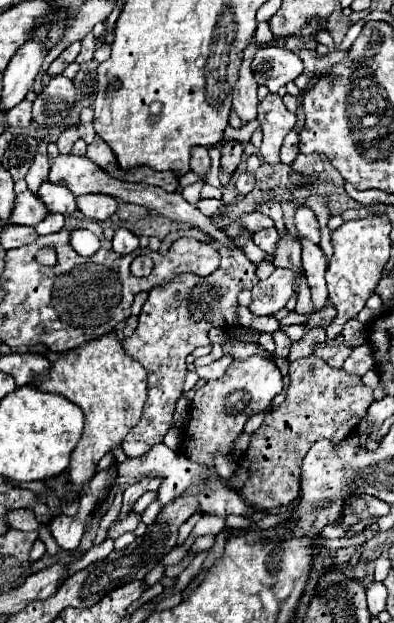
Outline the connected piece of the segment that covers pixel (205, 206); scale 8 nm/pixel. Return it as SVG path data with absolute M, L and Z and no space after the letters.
M201 198L199 203L197 203L197 209L199 209L203 215L207 215L207 217L213 217L213 215L215 215L215 211L217 211L222 204L222 200Z

